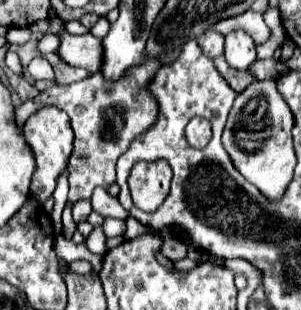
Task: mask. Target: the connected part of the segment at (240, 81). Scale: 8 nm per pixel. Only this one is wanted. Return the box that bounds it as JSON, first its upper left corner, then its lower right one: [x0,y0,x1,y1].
[214,55,254,93]

